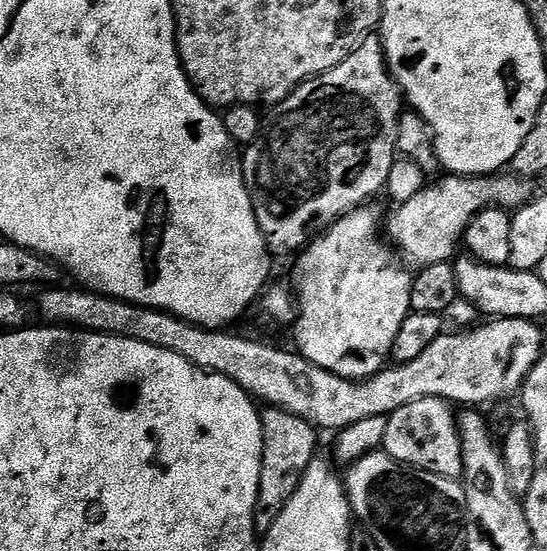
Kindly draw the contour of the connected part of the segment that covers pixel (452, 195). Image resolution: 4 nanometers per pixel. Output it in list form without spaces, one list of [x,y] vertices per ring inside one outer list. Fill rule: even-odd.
[[[501,172],[496,176],[445,176],[442,182],[437,182],[434,186],[433,183],[426,185],[419,196],[400,203],[390,218],[388,215],[388,241],[396,247],[399,254],[401,249],[400,257],[410,267],[420,268],[448,262],[458,253],[457,246],[459,250],[465,230],[476,214],[494,208],[516,211],[530,201],[529,186],[526,179],[509,172]]]

